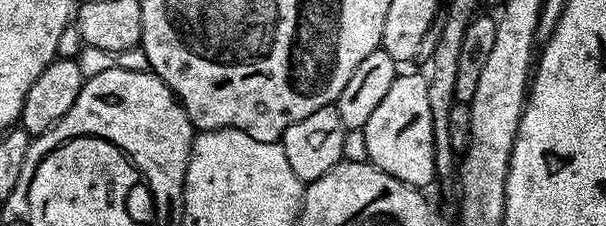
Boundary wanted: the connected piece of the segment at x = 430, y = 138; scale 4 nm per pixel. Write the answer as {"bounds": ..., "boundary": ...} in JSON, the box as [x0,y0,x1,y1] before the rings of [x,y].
{"bounds":[362,72,437,189],"boundary":[[[416,72],[397,75],[395,82],[386,90],[386,98],[378,102],[374,114],[362,129],[364,135],[364,148],[368,151],[367,159],[375,166],[381,168],[386,174],[398,178],[402,182],[412,184],[416,188],[427,189],[431,180],[437,179],[436,151],[434,150],[434,118],[430,114],[430,94],[428,93],[428,77]]]}

